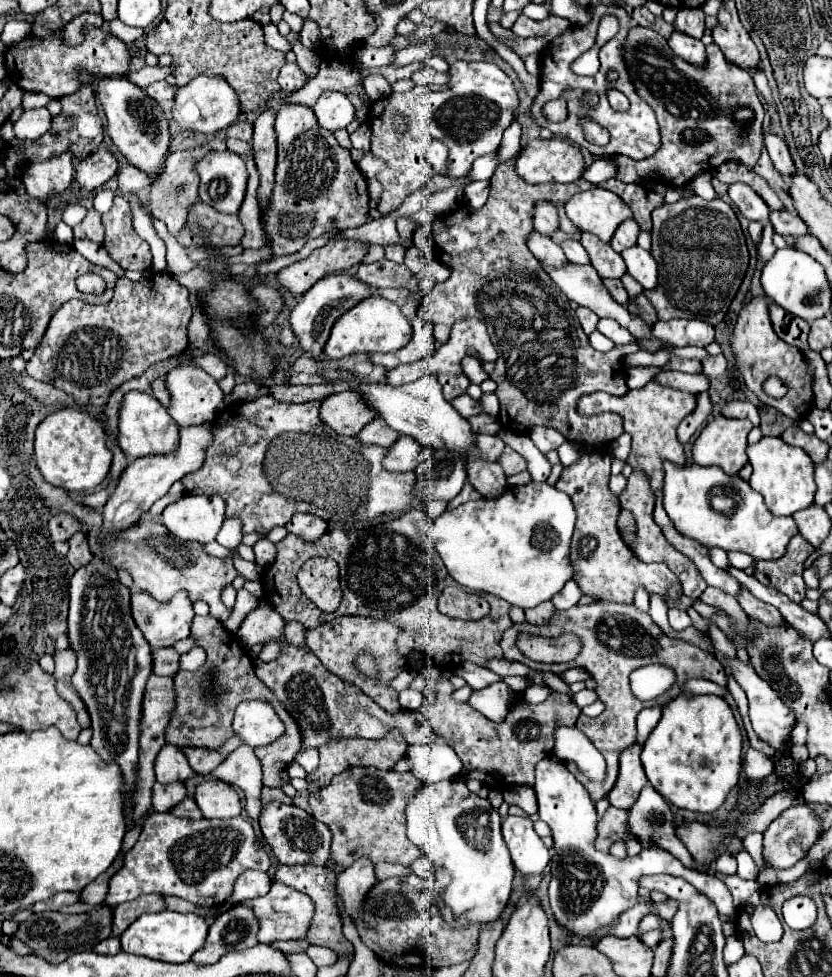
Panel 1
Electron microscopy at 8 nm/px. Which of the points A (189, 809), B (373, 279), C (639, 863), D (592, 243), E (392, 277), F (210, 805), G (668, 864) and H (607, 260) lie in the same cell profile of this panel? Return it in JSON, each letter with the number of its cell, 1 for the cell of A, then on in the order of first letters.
{"A":1,"B":2,"C":3,"D":4,"E":2,"F":5,"G":3,"H":4}

